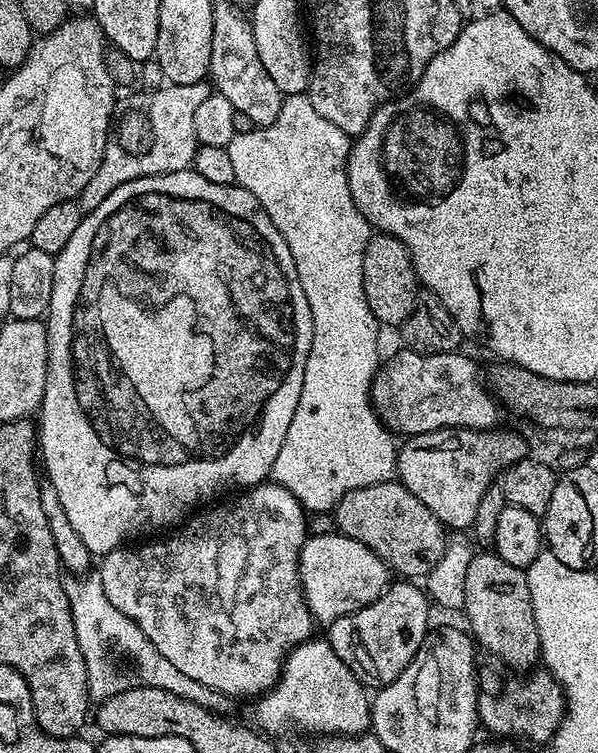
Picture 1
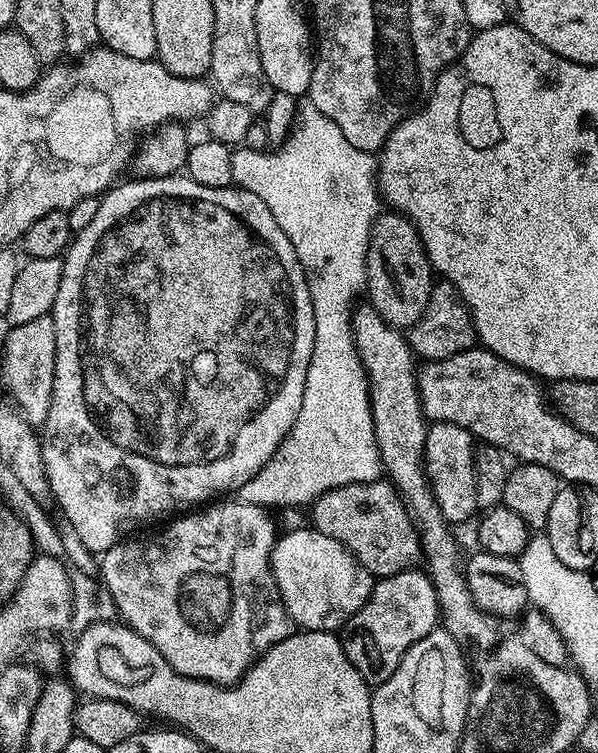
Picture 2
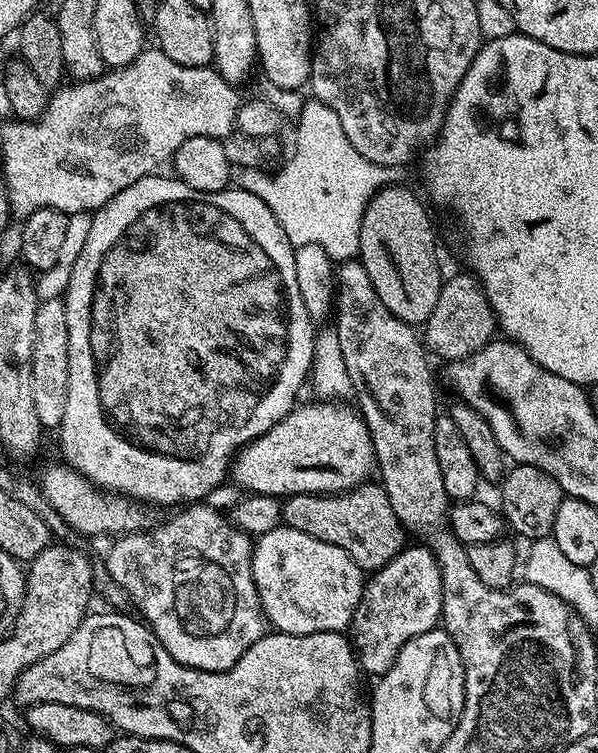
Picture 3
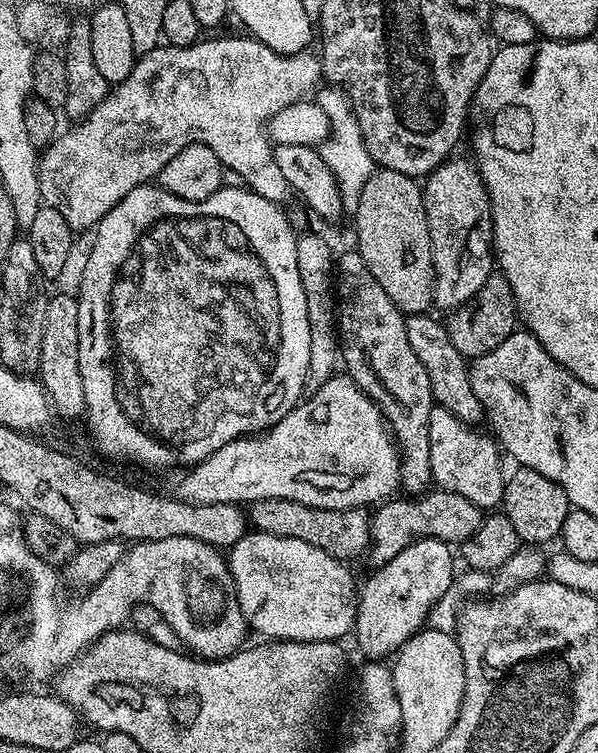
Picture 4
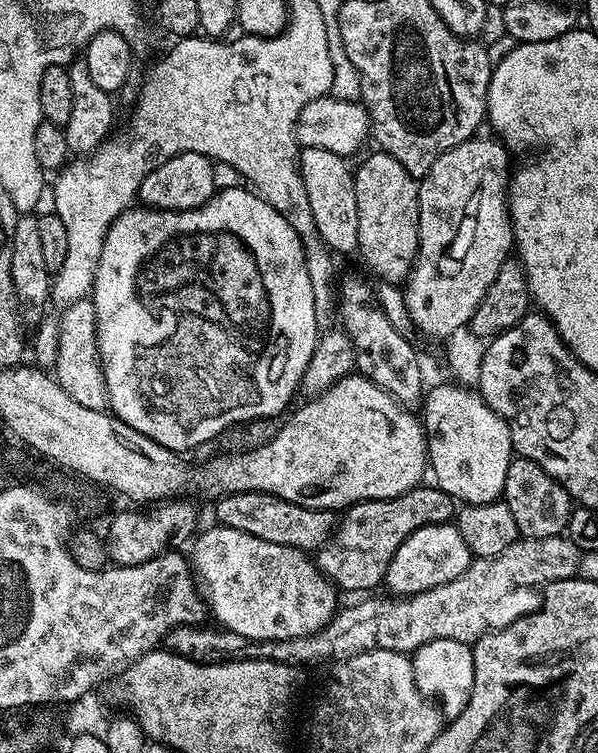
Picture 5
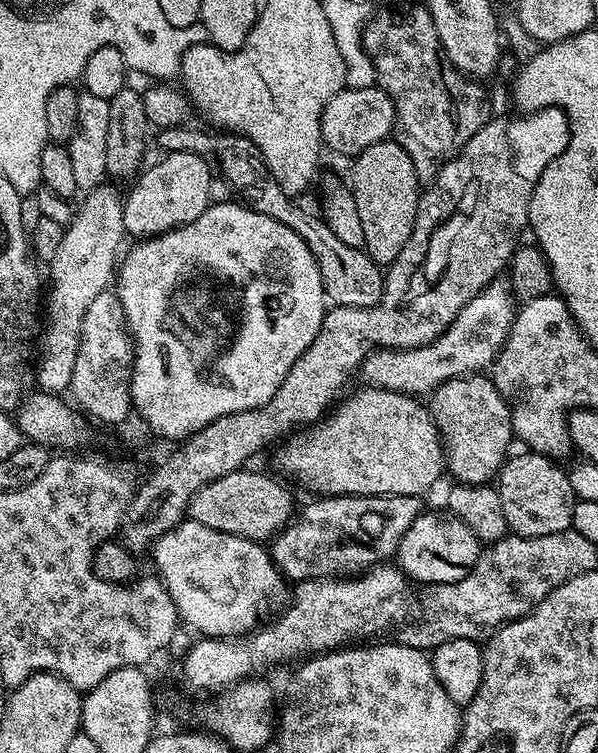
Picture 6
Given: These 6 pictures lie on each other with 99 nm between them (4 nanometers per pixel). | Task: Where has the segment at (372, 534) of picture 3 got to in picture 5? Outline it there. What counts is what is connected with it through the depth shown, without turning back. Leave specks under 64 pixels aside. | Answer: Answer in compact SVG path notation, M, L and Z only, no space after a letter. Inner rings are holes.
M235 492L222 496L215 501L214 508L220 519L217 521L223 527L254 534L254 538L263 538L266 542L278 542L278 546L300 548L309 554L315 553L325 542L331 540L338 523L331 511L298 506L294 502L286 502L286 498L265 492Z

